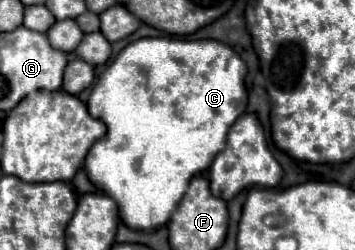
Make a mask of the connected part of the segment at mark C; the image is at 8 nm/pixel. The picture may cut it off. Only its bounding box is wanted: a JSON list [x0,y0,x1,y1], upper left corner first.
[85,36,245,232]

